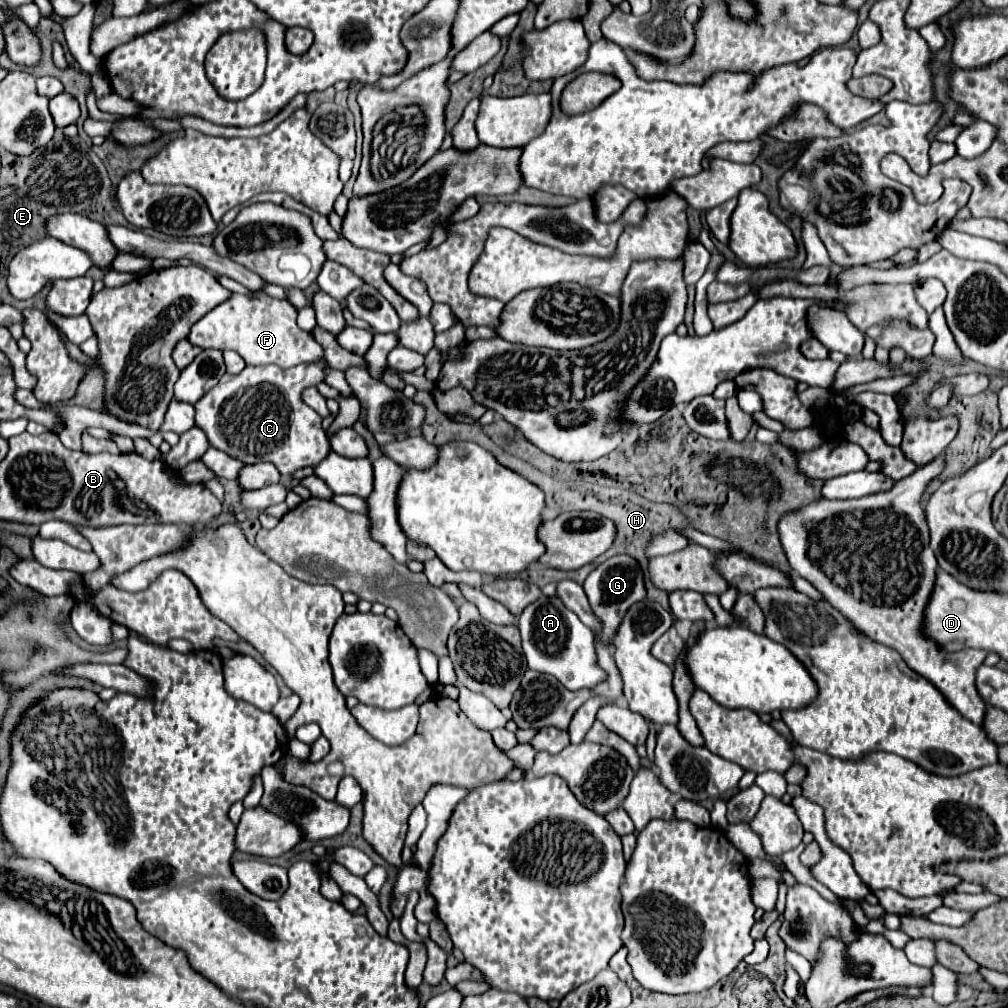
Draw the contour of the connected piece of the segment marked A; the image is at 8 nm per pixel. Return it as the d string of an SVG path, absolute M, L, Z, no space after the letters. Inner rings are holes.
M542 596L540 602L528 606L528 610L524 610L524 614L518 618L518 628L530 670L552 674L568 690L594 690L600 682L606 680L606 672L596 662L592 630L584 626L580 618L576 618L576 614L570 612L558 598Z

